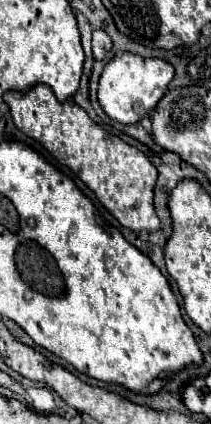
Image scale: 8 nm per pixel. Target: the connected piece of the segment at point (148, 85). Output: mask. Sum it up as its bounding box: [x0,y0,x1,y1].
[98,54,174,124]

